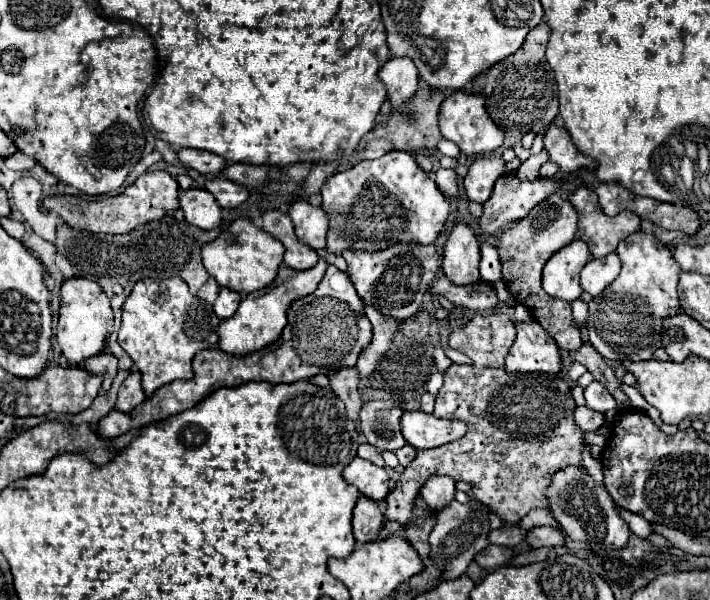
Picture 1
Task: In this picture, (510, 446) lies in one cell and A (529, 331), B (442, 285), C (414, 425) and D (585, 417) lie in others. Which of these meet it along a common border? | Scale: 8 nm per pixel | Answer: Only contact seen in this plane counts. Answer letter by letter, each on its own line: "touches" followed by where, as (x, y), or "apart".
A: touches (522, 372)
B: touches (484, 310)
C: touches (451, 441)
D: touches (575, 421)

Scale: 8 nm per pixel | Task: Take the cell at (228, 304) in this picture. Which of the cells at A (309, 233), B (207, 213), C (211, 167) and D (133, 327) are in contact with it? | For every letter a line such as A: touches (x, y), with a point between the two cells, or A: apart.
A: apart
B: apart
C: apart
D: touches (215, 313)

